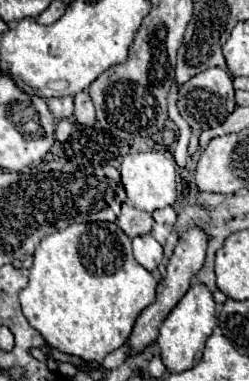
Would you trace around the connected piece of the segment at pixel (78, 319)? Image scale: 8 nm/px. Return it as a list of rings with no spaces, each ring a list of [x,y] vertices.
[[[78,223],[56,231],[36,247],[30,283],[20,291],[20,303],[28,323],[62,353],[78,355],[88,363],[102,363],[104,357],[122,347],[132,333],[136,317],[156,297],[156,279],[132,255],[130,237],[116,223]]]

